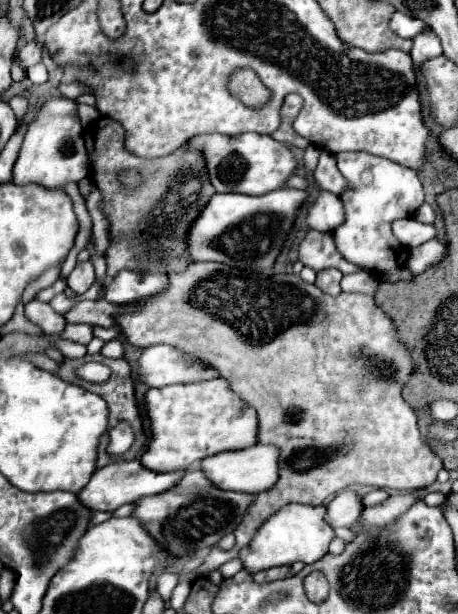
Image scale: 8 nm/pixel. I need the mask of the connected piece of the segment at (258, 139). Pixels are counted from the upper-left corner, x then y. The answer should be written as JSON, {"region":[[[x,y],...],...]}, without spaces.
{"region":[[[241,133],[237,137],[225,135],[201,135],[187,141],[185,149],[201,153],[209,173],[209,181],[219,193],[245,193],[245,195],[265,195],[279,189],[285,179],[295,169],[295,157],[287,145],[271,139],[269,135]]]}

